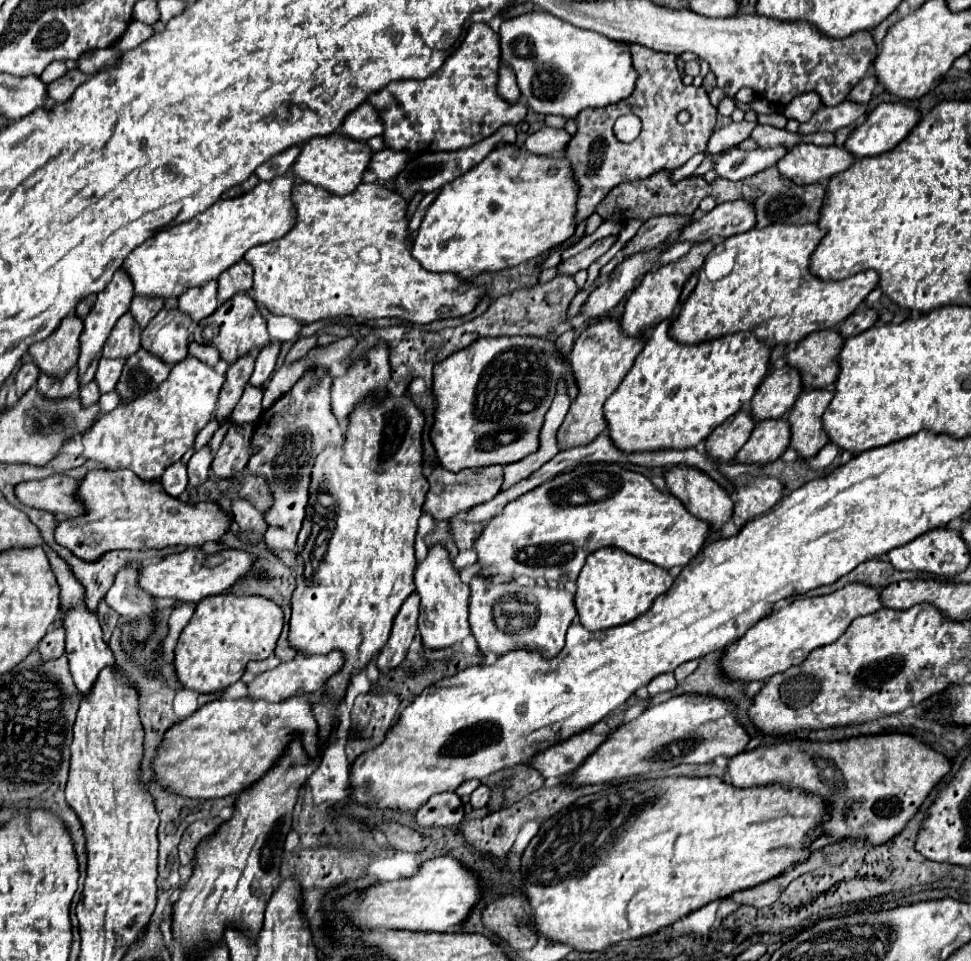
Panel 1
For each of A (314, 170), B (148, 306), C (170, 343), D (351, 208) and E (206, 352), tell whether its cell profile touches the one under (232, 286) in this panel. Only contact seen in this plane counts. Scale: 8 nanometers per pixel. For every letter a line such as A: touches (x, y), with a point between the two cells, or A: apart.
A: apart
B: apart
C: apart
D: touches (252, 274)
E: apart

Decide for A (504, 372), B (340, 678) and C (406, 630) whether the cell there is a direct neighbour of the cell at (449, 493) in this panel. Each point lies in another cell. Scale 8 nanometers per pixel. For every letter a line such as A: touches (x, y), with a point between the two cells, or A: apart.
A: touches (469, 468)
B: touches (426, 493)
C: apart

